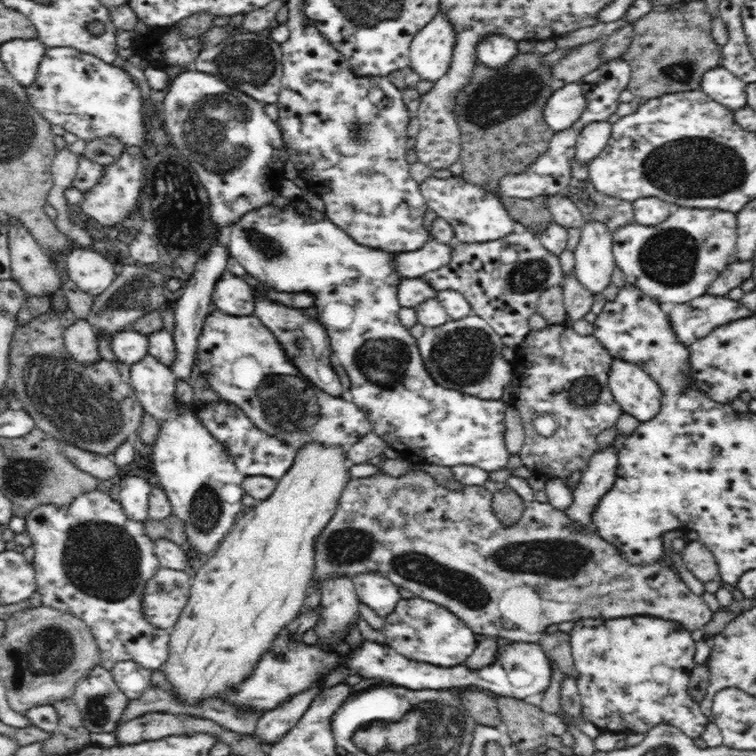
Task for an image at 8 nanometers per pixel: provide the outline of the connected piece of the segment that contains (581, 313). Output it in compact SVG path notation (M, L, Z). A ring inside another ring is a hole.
M573 272L564 276L562 289L563 303L567 312L567 318L569 318L569 322L564 323L570 325L576 322L576 320L584 318L590 312L594 302L594 294L581 285L581 282L575 277Z

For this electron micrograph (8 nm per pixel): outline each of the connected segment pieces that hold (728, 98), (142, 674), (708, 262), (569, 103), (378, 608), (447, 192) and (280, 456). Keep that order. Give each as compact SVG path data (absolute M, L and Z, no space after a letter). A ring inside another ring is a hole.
M721 65L703 74L700 90L732 111L747 106L747 84Z
M124 661L114 665L111 673L118 688L129 698L140 698L144 691L151 686L152 671L141 667L137 662Z
M675 206L670 216L656 226L626 224L613 233L612 252L616 267L620 268L627 284L638 287L646 296L662 306L687 303L706 294L713 280L732 262L736 261L737 216L735 212L708 208Z
M565 84L549 96L543 108L543 119L552 131L560 132L574 124L586 107L587 100L580 84Z
M364 572L364 574L358 574L351 579L359 602L363 602L375 610L381 618L385 619L402 599L399 587L379 573Z
M431 175L419 184L419 189L426 199L427 208L452 225L454 241L490 242L518 230L516 221L508 214L507 208L504 208L494 192L468 182L462 175L452 175L448 179Z
M221 400L216 405L204 405L194 402L193 408L201 424L224 445L228 455L234 461L236 468L245 476L267 476L278 480L284 476L292 465L297 455L297 450L284 444L282 440L276 439L262 433L252 425L252 421L246 417L242 408L227 401Z

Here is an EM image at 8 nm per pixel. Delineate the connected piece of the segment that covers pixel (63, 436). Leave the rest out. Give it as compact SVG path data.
M50 310L36 316L24 325L16 328L9 353L9 381L12 395L22 401L23 410L29 413L36 427L52 435L60 443L71 444L82 450L112 457L116 448L126 441L128 436L136 434L143 417L143 407L129 382L130 365L120 361L98 364L80 364L69 356L63 343L64 331L78 320L70 310L55 312Z

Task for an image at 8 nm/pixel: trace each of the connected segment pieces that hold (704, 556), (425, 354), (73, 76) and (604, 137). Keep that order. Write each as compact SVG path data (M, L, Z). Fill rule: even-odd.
M686 540L685 547L681 551L681 557L686 568L692 572L698 580L710 582L715 580L722 583L718 570L718 563L711 550L699 540Z
M474 313L466 318L449 320L442 326L424 327L417 345L426 371L444 389L482 400L501 400L504 388L513 383L511 364L502 357L502 350L506 350L502 337Z
M47 47L34 84L25 89L30 106L38 111L45 122L61 126L78 139L90 142L116 137L126 149L136 149L146 155L155 151L146 138L147 129L142 124L143 99L140 89L119 62L108 64L72 47Z
M608 121L592 122L582 128L576 143L576 161L581 164L589 164L596 159L600 152L607 146L608 139L611 137L612 125Z

